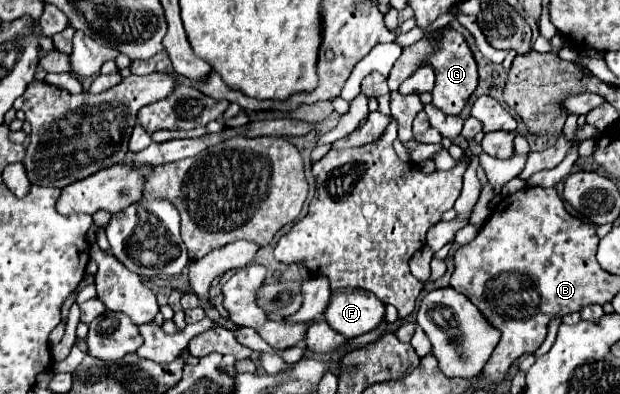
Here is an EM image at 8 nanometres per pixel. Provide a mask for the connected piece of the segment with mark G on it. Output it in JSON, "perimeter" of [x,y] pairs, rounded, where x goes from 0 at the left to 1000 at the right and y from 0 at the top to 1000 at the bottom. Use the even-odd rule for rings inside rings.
{"perimeter":[[[719,69],[711,74],[710,99],[700,99],[700,112],[697,114],[697,102],[692,96],[681,96],[653,119],[647,145],[637,155],[631,185],[627,185],[627,226],[631,231],[640,231],[644,216],[660,195],[666,190],[676,170],[695,165],[698,180],[702,180],[702,226],[698,226],[698,266],[705,277],[711,277],[715,287],[721,292],[740,292],[744,277],[753,266],[756,246],[763,241],[763,231],[769,226],[769,160],[763,150],[763,135],[750,104],[750,94],[727,74],[727,69]]]}

